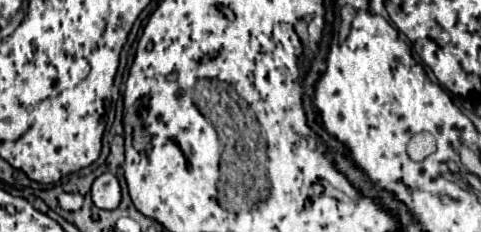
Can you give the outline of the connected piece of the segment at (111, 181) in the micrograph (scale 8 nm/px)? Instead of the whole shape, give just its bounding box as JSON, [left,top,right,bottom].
[91,172,121,210]

